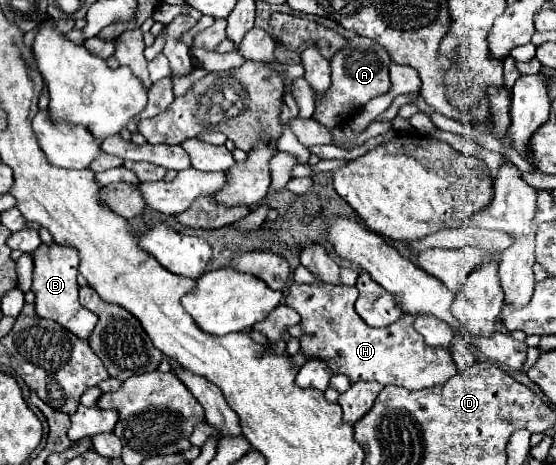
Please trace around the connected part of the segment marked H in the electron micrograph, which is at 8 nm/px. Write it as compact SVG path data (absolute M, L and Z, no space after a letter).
M291 283L289 293L285 297L285 303L295 309L301 315L301 353L305 359L323 359L329 363L331 373L343 373L355 381L379 381L381 385L401 385L407 389L425 389L433 385L443 385L447 379L451 379L457 369L455 363L449 355L447 349L441 347L429 347L425 345L423 337L413 329L413 315L403 315L399 321L395 321L391 327L371 327L359 319L355 311L355 299L357 299L357 289L355 287L343 287L343 285L301 285L301 283Z

